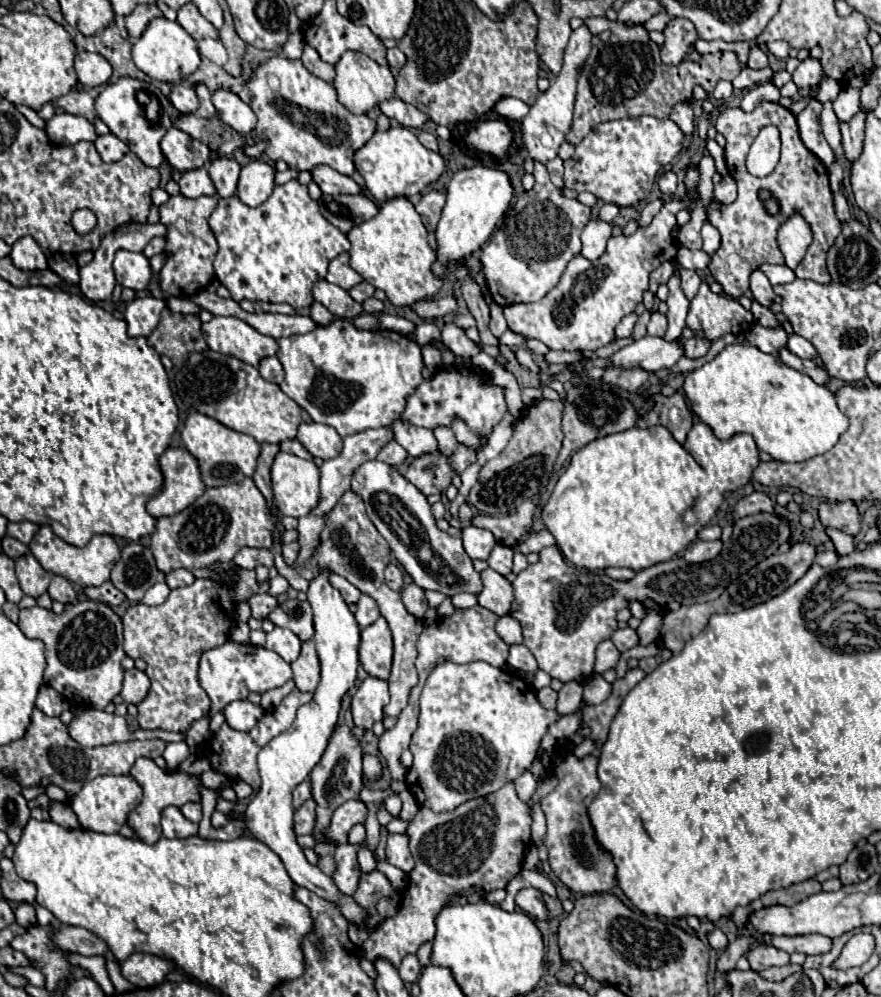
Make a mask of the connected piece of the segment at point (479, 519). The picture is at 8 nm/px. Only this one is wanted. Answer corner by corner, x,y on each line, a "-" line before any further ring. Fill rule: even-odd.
530,498
516,510
516,514
510,514
510,516
504,516
504,518
480,514
472,520
472,524
490,530
500,544
512,546
512,544
516,544
518,536
522,536
524,532
528,532
532,528
534,508
536,508
536,498

